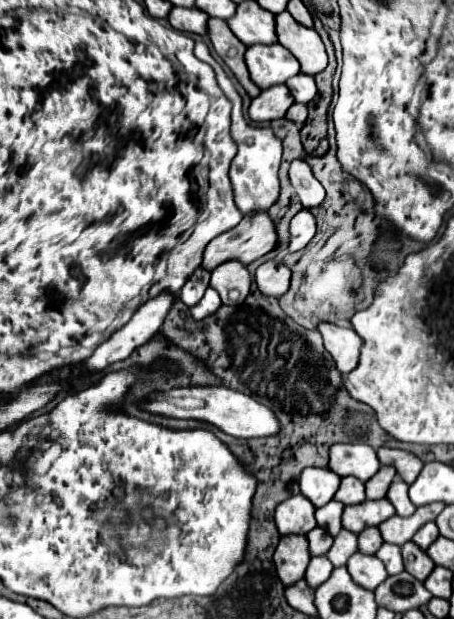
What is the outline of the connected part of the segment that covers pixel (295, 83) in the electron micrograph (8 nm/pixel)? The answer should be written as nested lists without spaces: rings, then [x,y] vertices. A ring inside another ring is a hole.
[[[298,73],[298,75],[294,75],[292,79],[288,79],[288,81],[286,81],[286,87],[290,89],[292,97],[294,97],[298,103],[310,103],[310,101],[316,97],[316,91],[318,91],[314,77],[308,77],[308,75],[304,75],[304,73]]]

